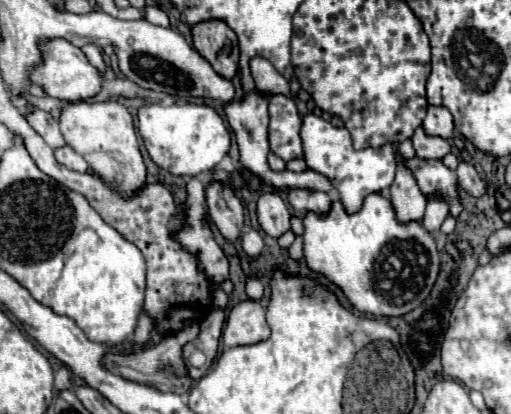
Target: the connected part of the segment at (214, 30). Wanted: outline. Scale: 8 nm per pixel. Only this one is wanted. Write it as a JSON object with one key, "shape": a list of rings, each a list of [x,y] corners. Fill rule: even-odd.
{"shape":[[[204,20],[192,26],[194,48],[212,68],[232,80],[238,70],[238,40],[234,30],[222,20]]]}

